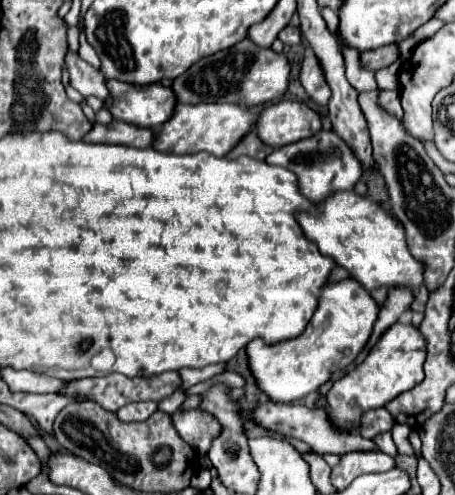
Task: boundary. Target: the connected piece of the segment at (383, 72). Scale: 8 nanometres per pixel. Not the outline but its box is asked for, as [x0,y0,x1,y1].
[376,59,402,89]

